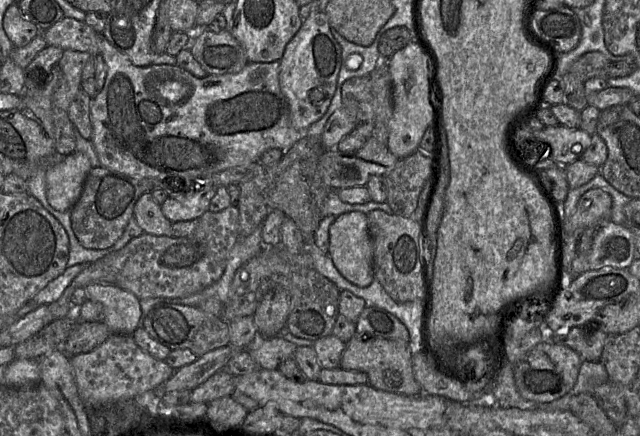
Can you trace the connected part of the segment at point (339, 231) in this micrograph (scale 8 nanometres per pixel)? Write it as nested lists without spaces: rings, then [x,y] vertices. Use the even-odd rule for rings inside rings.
[[[362,212],[344,213],[329,228],[329,256],[341,275],[358,287],[367,287],[375,279],[373,246],[368,233],[367,216]]]

